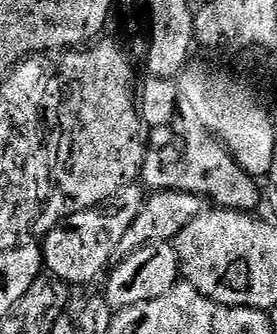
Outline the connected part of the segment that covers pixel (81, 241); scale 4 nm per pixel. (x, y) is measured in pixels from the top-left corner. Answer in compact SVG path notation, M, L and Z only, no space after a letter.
M133 184L122 188L108 203L74 213L57 225L42 242L45 269L55 278L69 285L88 284L96 279L111 263L118 243L137 219L138 212L144 206L146 194L143 187Z

